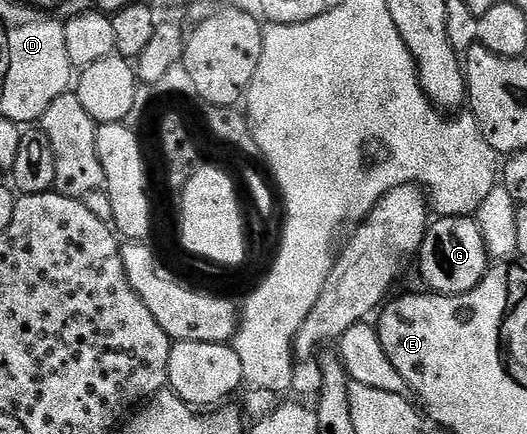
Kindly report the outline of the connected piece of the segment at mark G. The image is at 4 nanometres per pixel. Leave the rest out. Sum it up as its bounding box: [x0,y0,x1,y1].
[416,215,492,295]

